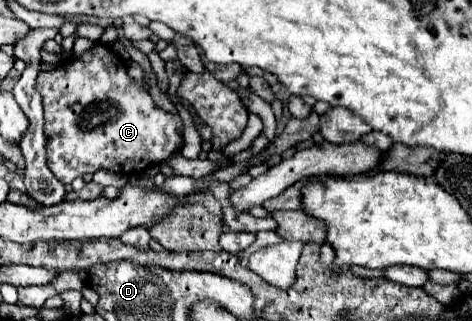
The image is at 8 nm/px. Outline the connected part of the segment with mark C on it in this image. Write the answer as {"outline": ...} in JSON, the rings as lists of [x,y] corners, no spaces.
{"outline":[[[99,41],[73,61],[67,61],[53,71],[39,73],[37,89],[43,97],[45,107],[47,165],[53,175],[63,181],[63,185],[71,185],[75,177],[83,177],[85,173],[95,173],[99,169],[107,169],[119,175],[139,173],[151,165],[161,163],[171,153],[177,153],[181,149],[181,119],[159,109],[153,103],[151,95],[145,89],[139,89],[135,81],[131,81],[125,61],[117,53],[113,53],[111,47],[105,47]]]}

